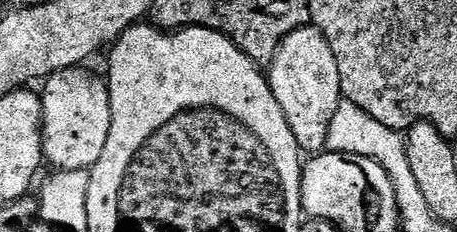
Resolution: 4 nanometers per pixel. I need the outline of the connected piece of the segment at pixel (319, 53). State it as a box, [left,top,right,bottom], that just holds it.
[266,26,343,152]

